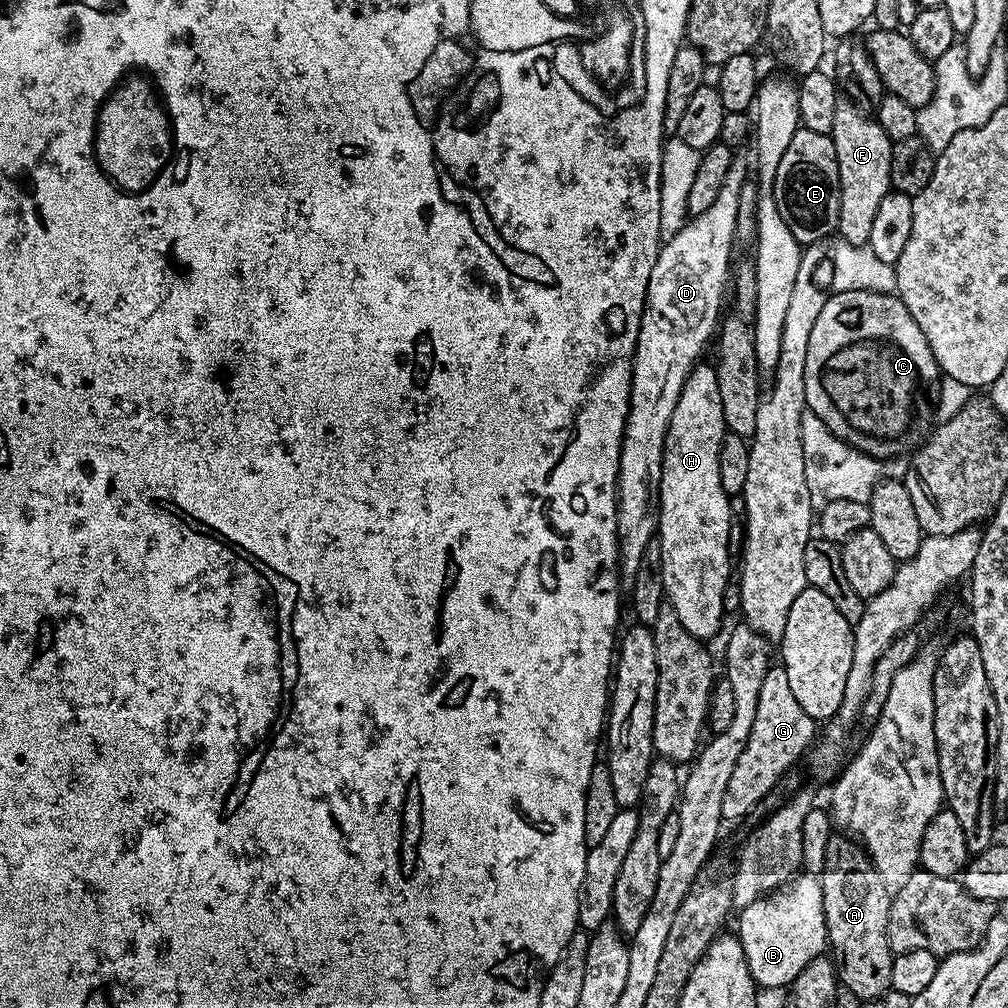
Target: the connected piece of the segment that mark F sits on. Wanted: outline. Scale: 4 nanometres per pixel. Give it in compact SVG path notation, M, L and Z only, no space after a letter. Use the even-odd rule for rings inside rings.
M847 98L837 99L834 126L830 133L834 154L838 158L840 205L838 206L839 239L846 244L867 245L878 205L892 188L890 182L890 154L894 141L869 113L864 112Z

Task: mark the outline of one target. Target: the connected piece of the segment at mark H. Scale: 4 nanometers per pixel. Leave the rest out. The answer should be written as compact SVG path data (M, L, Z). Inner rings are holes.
M697 363L686 378L670 418L662 458L658 539L667 603L694 638L708 642L726 620L723 590L730 577L728 539L732 536L732 508L728 505L730 497L722 490L716 461L716 449L722 446L726 431L722 397L715 367L704 363Z

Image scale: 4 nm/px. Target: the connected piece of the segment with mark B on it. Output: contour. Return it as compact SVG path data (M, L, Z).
M800 874L767 896L739 909L740 929L748 969L760 988L787 989L817 956L825 955L828 931L822 906L822 886L812 874Z

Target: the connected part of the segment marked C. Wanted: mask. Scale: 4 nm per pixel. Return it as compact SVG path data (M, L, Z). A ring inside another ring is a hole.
M846 290L845 292L832 292L825 299L822 311L814 321L814 330L810 330L810 347L806 349L806 408L818 418L822 418L822 422L826 422L828 429L839 440L844 440L853 448L881 462L889 461L894 456L911 453L917 441L925 435L924 427L927 426L928 419L932 416L932 403L940 396L940 380L942 381L942 373L934 358L934 350L930 350L930 342L926 342L926 334L918 330L918 322L910 318L910 310L906 310L899 296L891 291Z

